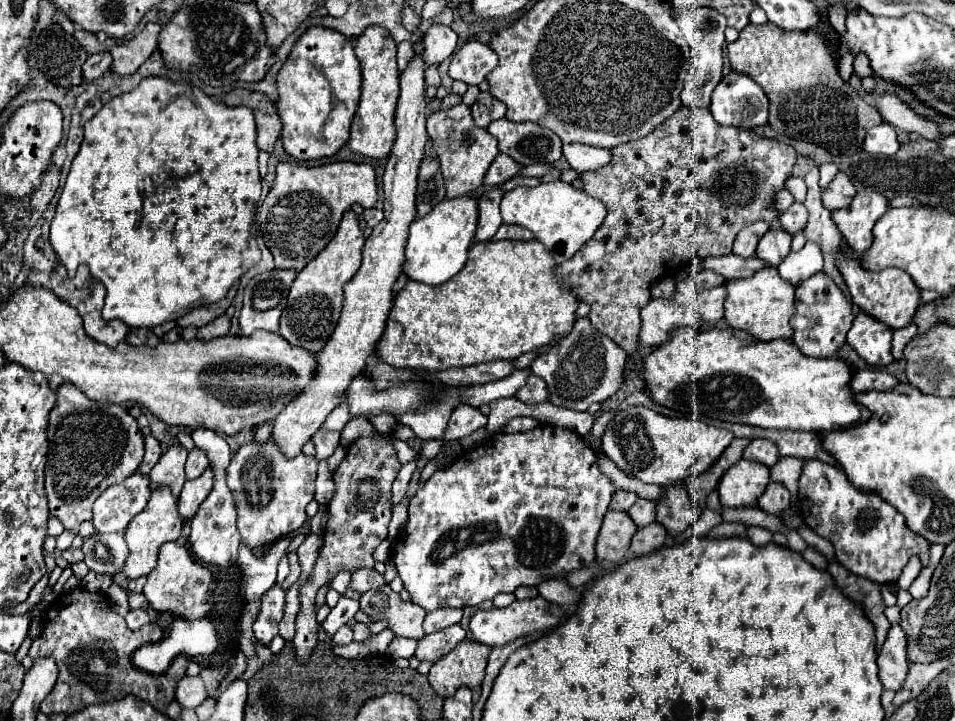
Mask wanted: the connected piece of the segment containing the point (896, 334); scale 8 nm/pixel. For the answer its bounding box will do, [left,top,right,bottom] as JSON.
[891,324,917,360]

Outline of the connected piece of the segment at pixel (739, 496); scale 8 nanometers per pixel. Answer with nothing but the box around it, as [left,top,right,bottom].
[719,458,769,506]

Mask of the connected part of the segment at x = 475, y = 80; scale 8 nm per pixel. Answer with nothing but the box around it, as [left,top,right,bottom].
[449,42,497,84]

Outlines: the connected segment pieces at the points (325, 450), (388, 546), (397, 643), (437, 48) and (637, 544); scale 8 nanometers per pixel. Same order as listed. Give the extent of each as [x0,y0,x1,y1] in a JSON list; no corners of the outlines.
[[313,430,339,462],[373,540,393,562],[387,638,419,658],[423,24,457,64],[629,522,667,556]]

